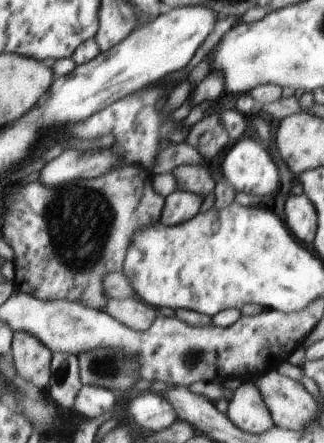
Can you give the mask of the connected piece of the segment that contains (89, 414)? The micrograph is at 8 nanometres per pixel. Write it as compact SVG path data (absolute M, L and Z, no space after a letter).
M83 385L74 410L84 418L100 418L116 406L117 393L104 386Z

